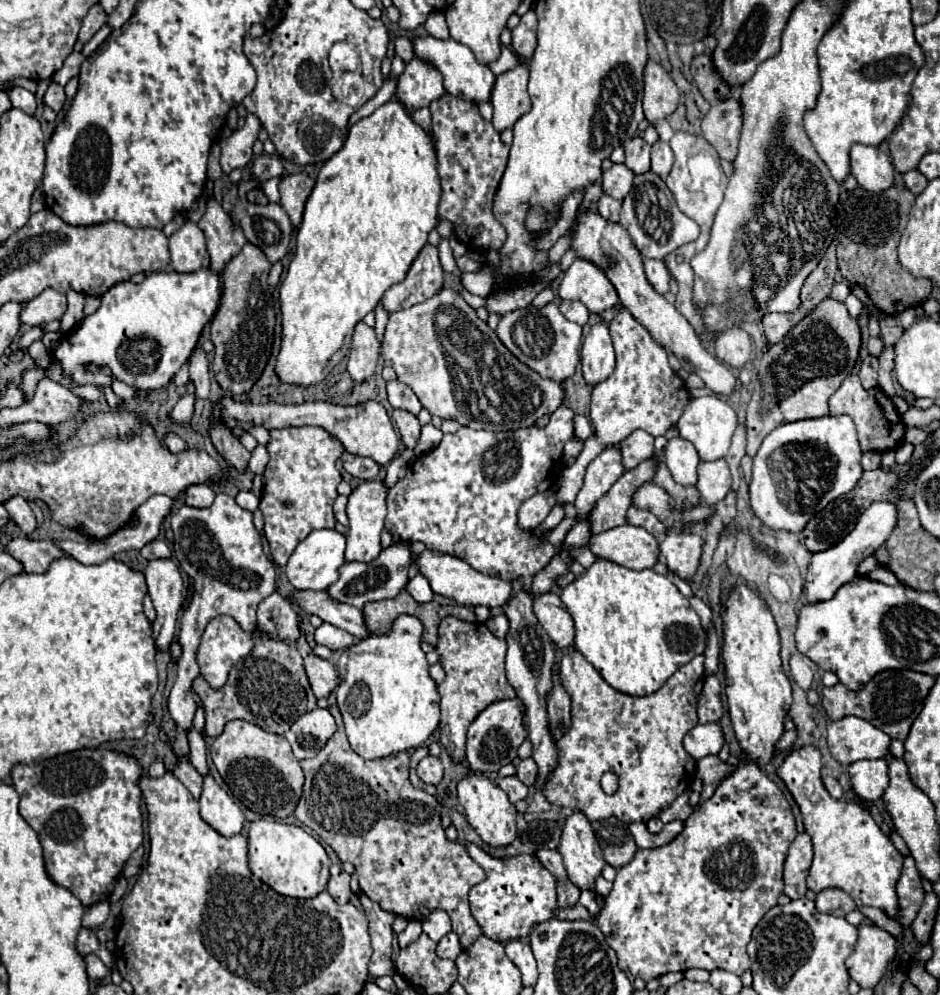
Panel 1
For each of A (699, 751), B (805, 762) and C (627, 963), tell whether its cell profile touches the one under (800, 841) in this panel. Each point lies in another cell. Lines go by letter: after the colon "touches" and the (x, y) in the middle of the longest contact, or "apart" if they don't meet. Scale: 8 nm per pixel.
A: apart
B: touches (812, 857)
C: touches (784, 862)

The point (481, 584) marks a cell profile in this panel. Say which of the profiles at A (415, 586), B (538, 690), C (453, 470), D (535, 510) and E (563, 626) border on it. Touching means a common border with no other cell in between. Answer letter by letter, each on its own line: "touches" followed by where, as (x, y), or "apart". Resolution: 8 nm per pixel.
A: touches (427, 581)
B: touches (509, 599)
C: touches (471, 565)
D: apart
E: apart

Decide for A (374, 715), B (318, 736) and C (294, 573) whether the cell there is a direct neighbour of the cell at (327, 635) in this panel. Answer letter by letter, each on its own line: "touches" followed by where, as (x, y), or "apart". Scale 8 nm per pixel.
A: touches (346, 647)
B: apart
C: apart

